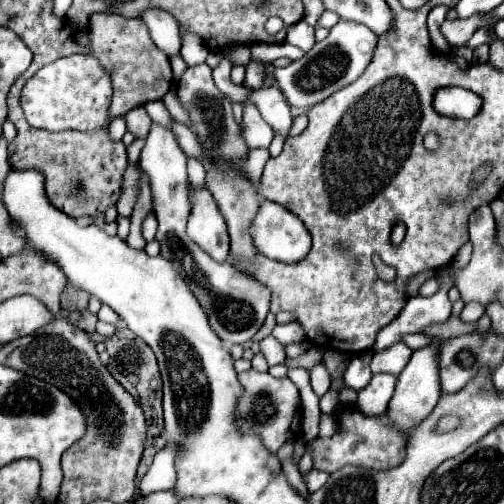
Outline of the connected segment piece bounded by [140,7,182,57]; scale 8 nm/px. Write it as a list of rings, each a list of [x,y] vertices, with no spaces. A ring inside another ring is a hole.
[[[152,7],[148,11],[142,11],[140,19],[146,23],[146,27],[150,29],[150,35],[152,35],[152,41],[168,55],[178,55],[180,53],[180,45],[182,45],[182,39],[180,39],[180,27],[176,23],[176,19],[164,11],[164,9],[158,9],[158,7]]]

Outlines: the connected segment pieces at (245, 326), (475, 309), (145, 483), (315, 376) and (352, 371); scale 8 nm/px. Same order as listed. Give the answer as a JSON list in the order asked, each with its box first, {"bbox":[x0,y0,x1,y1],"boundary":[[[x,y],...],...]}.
[{"bbox":[140,123,270,345],"boundary":[[[152,123],[146,145],[140,155],[140,167],[148,171],[154,197],[154,213],[158,219],[156,239],[162,245],[162,257],[172,261],[178,275],[196,295],[202,309],[206,309],[208,323],[226,345],[244,345],[262,327],[270,309],[270,291],[260,281],[236,271],[230,263],[216,263],[186,235],[186,219],[190,213],[186,155],[180,149],[174,133],[162,125]]]},{"bbox":[460,303,484,323],"boundary":[[[468,303],[468,305],[464,305],[460,319],[468,323],[468,321],[478,321],[482,315],[484,315],[484,307],[480,303]]]},{"bbox":[138,443,180,495],"boundary":[[[172,443],[164,445],[156,453],[150,471],[138,483],[140,495],[148,495],[154,491],[166,491],[166,489],[174,487],[174,483],[176,483],[176,467],[174,467],[176,455],[180,455],[180,447],[174,447]]]},{"bbox":[310,363,330,397],"boundary":[[[322,363],[316,365],[310,371],[310,381],[312,381],[312,389],[314,389],[314,393],[318,397],[322,397],[328,391],[328,387],[330,387],[330,375],[328,375],[328,371],[326,371],[326,367]]]},{"bbox":[344,351,372,391],"boundary":[[[364,351],[356,357],[352,357],[346,373],[344,373],[344,383],[356,391],[362,391],[370,379],[372,379],[372,371],[370,371],[370,361],[372,361],[372,351]]]}]

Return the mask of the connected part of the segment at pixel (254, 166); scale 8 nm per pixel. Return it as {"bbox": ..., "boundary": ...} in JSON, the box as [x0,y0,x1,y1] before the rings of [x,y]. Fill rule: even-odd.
{"bbox":[244,149,270,181],"boundary":[[[252,149],[250,155],[248,155],[248,163],[244,167],[244,173],[252,179],[252,181],[258,181],[262,177],[262,171],[264,171],[264,163],[266,159],[270,157],[268,149]]]}

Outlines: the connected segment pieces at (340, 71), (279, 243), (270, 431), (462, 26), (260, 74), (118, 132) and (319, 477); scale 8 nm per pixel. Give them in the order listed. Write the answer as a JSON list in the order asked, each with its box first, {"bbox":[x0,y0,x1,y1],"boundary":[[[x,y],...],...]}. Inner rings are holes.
[{"bbox":[272,21,378,109],"boundary":[[[338,21],[330,29],[328,37],[324,41],[318,41],[302,59],[292,61],[284,69],[276,67],[272,71],[272,75],[278,83],[278,89],[286,97],[288,105],[292,105],[296,109],[310,109],[316,103],[322,103],[324,99],[328,99],[332,93],[350,85],[352,81],[356,81],[362,75],[362,71],[368,67],[368,63],[374,55],[376,41],[378,41],[378,37],[368,27],[364,27],[360,23]]]},{"bbox":[250,201,312,263],"boundary":[[[264,201],[260,205],[260,211],[254,217],[252,227],[250,227],[250,235],[262,255],[266,255],[268,259],[282,261],[282,263],[298,263],[300,259],[304,259],[304,255],[308,255],[312,247],[310,233],[306,231],[304,223],[296,215],[292,215],[286,207],[272,201]]]},{"bbox":[236,369,302,453],"boundary":[[[254,369],[246,373],[238,373],[238,381],[242,385],[242,393],[236,401],[236,427],[242,429],[242,433],[258,435],[262,439],[262,445],[276,453],[286,441],[298,439],[294,437],[294,431],[300,425],[300,413],[302,413],[302,401],[296,385],[290,379],[276,379],[270,373],[258,373]]]},{"bbox":[440,13,490,47],"boundary":[[[478,13],[478,15],[470,17],[470,19],[464,19],[464,21],[460,21],[460,19],[456,19],[456,21],[446,19],[446,21],[440,25],[440,31],[442,31],[442,35],[446,37],[446,41],[448,41],[450,45],[462,47],[462,45],[466,45],[466,41],[472,37],[472,33],[474,33],[476,29],[480,29],[480,27],[490,27],[490,23],[484,23],[484,21],[486,21],[486,19],[484,19],[482,13]]]},{"bbox":[244,59,264,89],"boundary":[[[250,59],[250,63],[246,65],[246,69],[250,69],[250,71],[246,73],[244,87],[248,87],[248,89],[260,89],[264,85],[264,63],[256,61],[256,59]]]},{"bbox":[110,117,126,141],"boundary":[[[116,117],[116,119],[110,123],[110,137],[112,137],[114,141],[120,141],[124,133],[126,133],[126,119],[124,119],[124,117]]]},{"bbox":[304,469,328,493],"boundary":[[[310,469],[306,475],[304,475],[304,481],[306,481],[306,487],[310,493],[314,493],[316,489],[320,489],[328,479],[328,473],[324,471],[316,471],[316,469]]]}]

